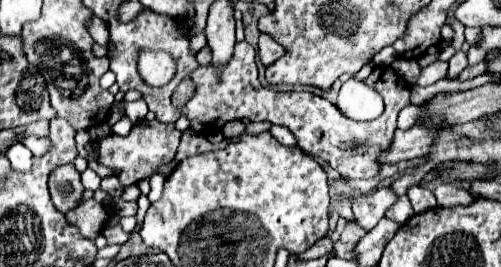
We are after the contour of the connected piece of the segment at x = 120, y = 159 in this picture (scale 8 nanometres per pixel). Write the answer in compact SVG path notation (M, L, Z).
M138 122L132 132L128 136L106 136L100 142L98 148L98 160L104 166L110 166L118 172L118 178L122 184L136 184L140 178L152 176L152 172L162 166L168 164L178 150L180 144L180 136L182 132L176 128L176 124L162 124L162 122Z

